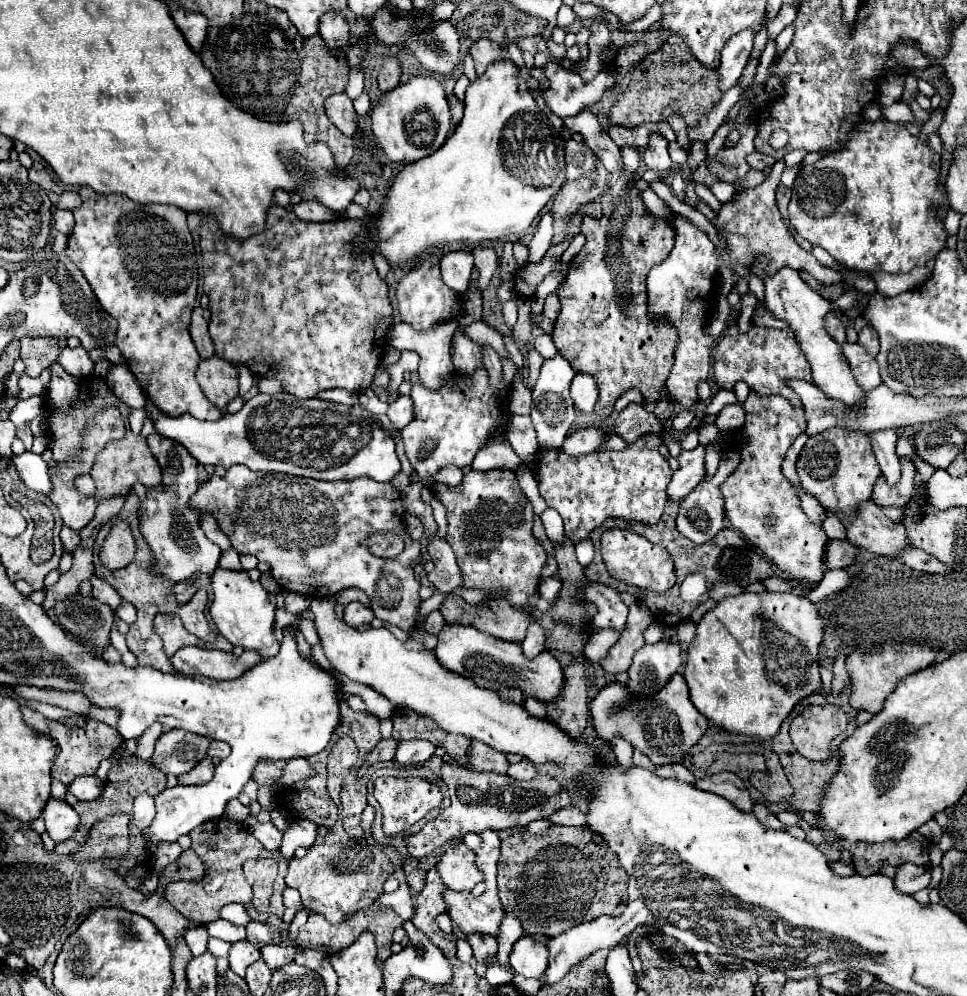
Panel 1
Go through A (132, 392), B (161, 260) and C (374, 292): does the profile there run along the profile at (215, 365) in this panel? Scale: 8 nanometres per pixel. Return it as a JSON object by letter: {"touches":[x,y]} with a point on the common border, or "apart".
{"A":"apart","B":{"touches":[202,389]},"C":{"touches":[225,360]}}

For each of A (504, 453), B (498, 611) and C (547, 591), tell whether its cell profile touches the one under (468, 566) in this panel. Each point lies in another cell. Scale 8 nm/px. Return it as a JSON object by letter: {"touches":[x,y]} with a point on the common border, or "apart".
{"A":{"touches":[493,468]},"B":{"touches":[515,606]},"C":{"touches":[537,586]}}

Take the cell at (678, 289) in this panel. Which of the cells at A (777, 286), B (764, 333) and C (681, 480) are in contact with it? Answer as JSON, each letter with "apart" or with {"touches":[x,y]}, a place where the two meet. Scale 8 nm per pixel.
{"A":"apart","B":{"touches":[712,352]},"C":"apart"}

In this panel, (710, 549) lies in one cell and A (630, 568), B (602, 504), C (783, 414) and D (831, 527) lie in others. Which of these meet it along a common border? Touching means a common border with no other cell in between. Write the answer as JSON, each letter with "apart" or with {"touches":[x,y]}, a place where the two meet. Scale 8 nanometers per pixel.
{"A":{"touches":[668,552]},"B":{"touches":[661,516]},"C":{"touches":[765,557]},"D":"apart"}

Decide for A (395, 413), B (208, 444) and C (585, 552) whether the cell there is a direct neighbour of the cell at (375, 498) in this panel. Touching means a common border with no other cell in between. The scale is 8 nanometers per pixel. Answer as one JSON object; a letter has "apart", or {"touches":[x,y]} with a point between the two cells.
{"A":"apart","B":{"touches":[310,478]},"C":"apart"}

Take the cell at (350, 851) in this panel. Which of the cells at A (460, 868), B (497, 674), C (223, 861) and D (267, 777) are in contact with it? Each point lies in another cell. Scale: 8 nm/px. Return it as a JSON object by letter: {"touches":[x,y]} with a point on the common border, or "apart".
{"A":"apart","B":"apart","C":{"touches":[286,873]},"D":"apart"}

